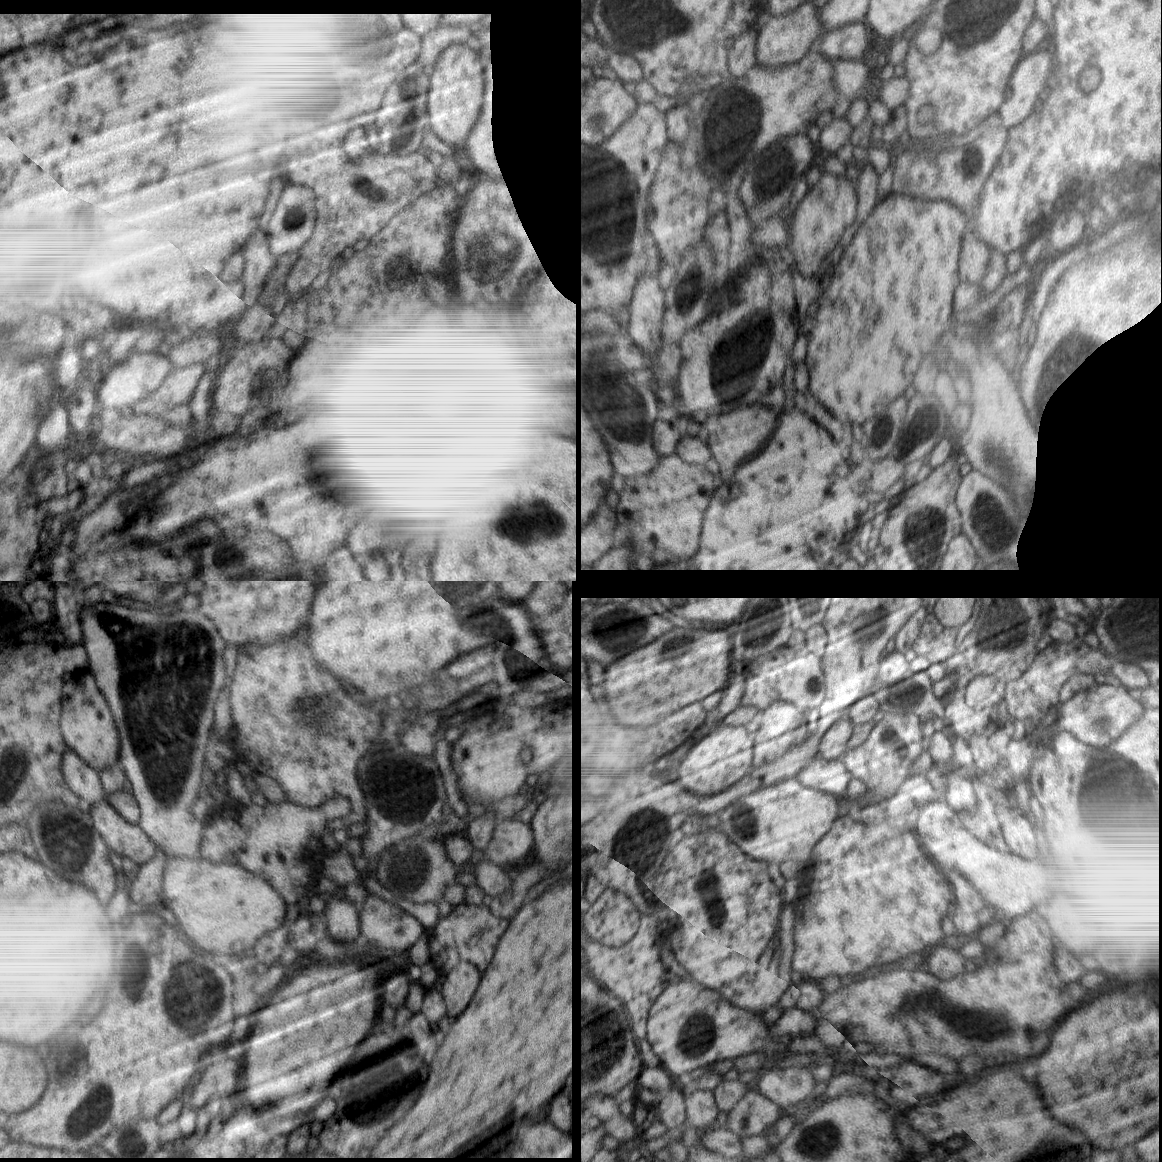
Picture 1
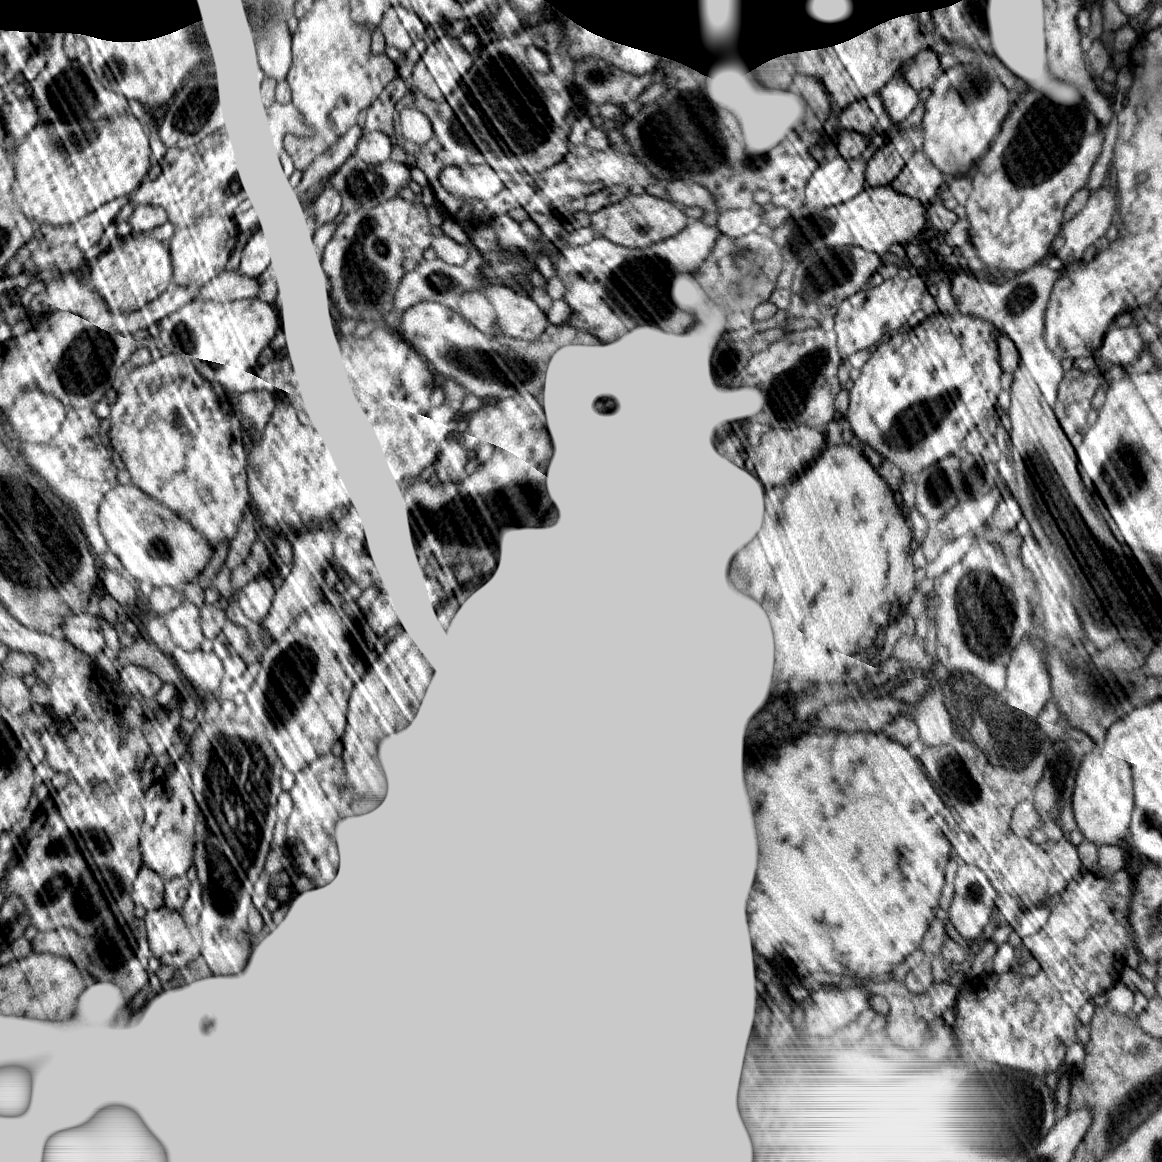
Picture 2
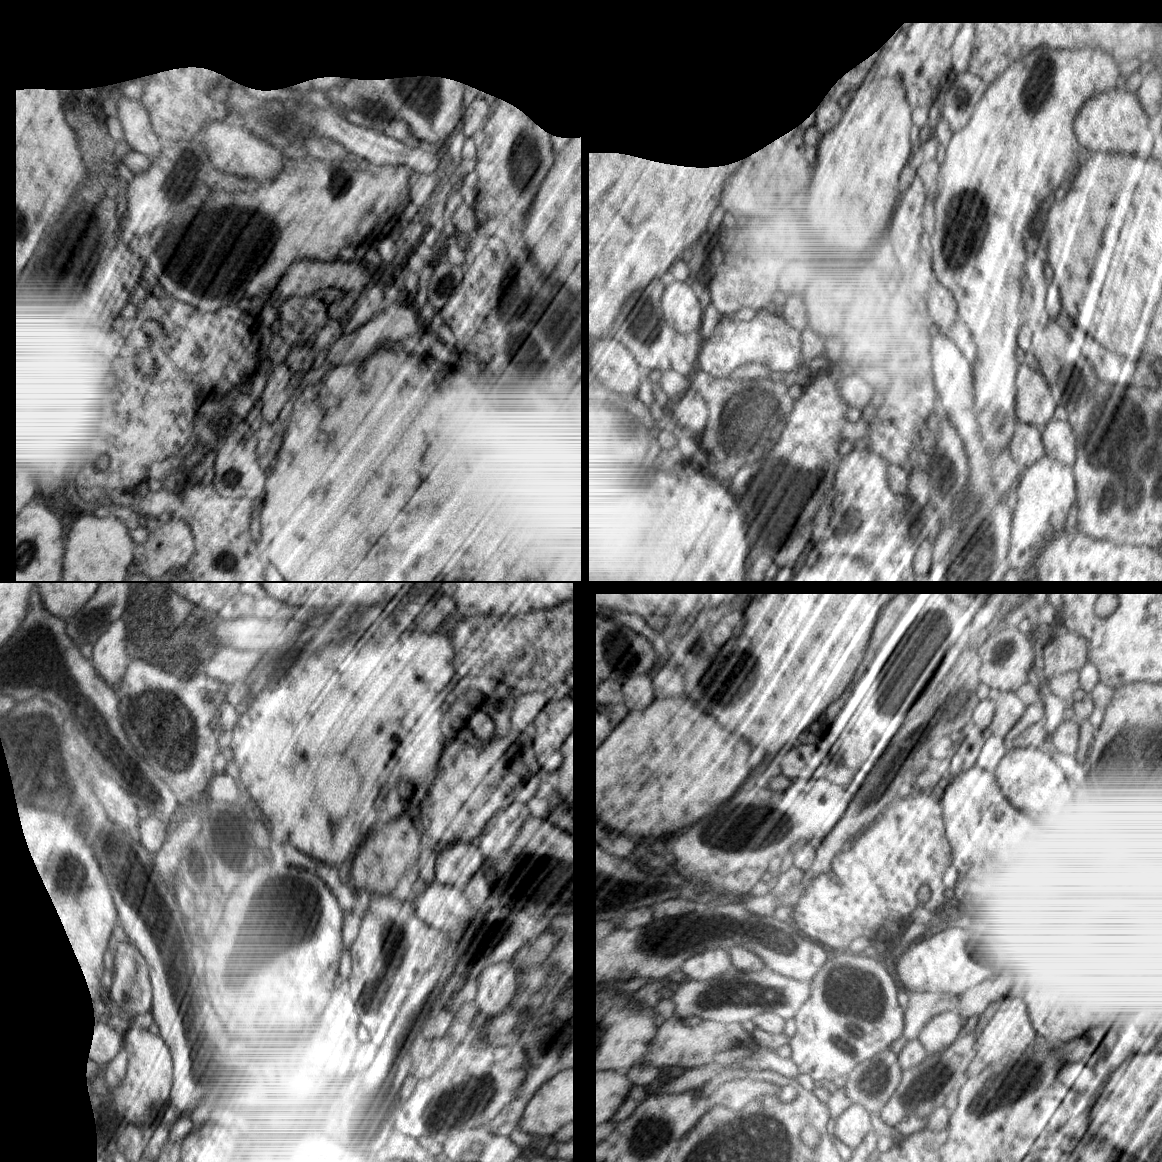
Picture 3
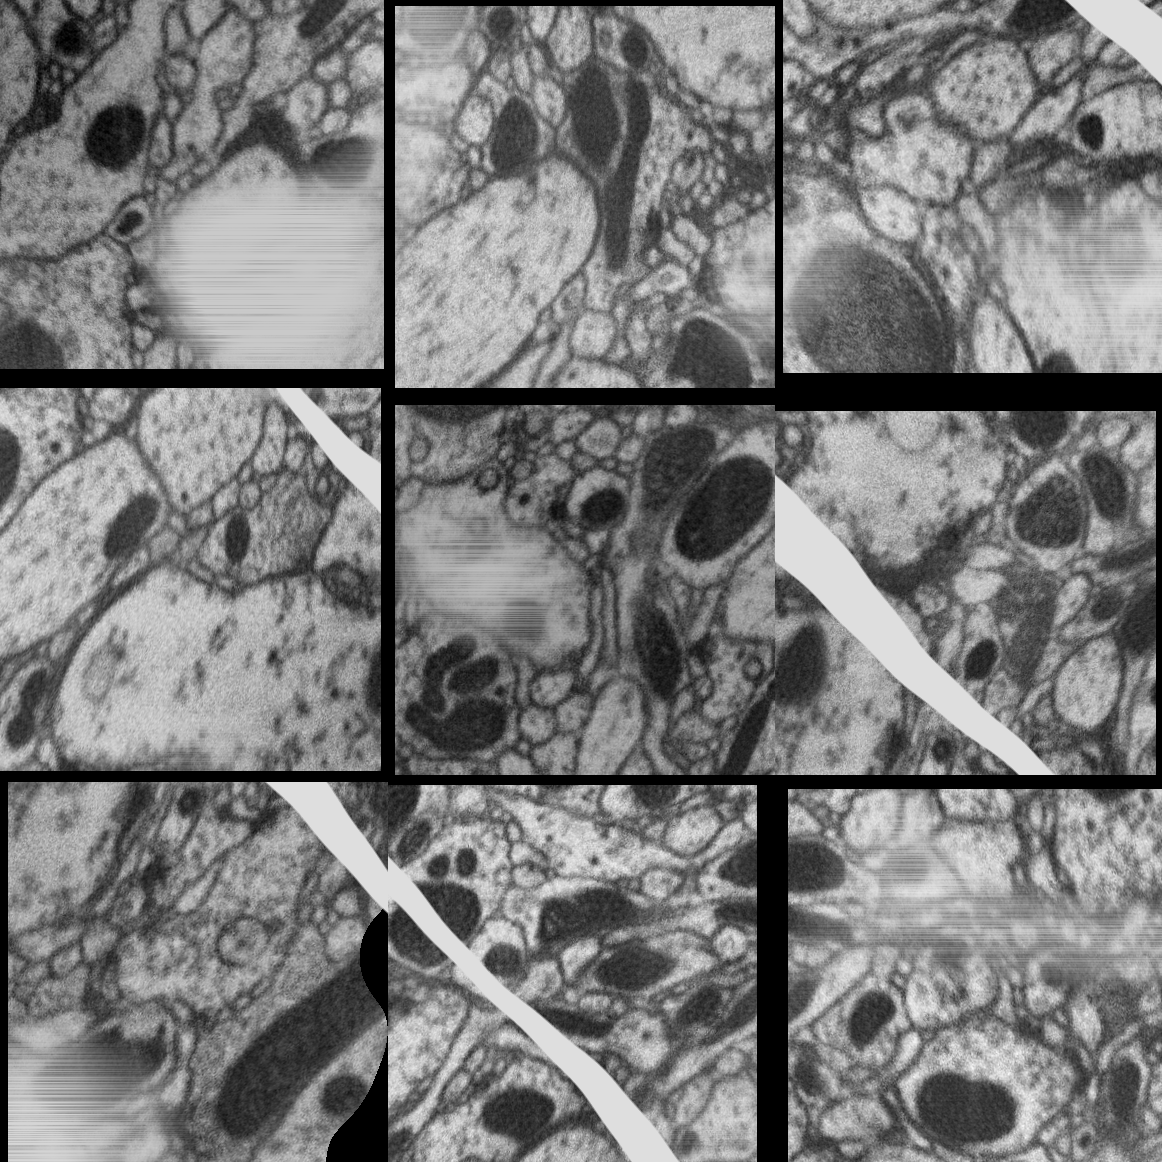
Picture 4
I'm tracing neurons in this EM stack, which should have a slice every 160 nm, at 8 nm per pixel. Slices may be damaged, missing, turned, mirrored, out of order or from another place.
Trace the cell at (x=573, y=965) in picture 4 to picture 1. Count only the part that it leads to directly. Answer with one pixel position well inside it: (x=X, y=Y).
(x=1019, y=831)

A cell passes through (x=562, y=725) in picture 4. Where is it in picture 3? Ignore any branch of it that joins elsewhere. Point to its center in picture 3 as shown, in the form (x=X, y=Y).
(x=1026, y=444)

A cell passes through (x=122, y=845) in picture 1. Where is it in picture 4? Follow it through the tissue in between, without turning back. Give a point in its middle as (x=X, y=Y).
(x=556, y=758)

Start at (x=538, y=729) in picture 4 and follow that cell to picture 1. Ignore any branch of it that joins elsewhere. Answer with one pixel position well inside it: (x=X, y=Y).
(x=83, y=780)

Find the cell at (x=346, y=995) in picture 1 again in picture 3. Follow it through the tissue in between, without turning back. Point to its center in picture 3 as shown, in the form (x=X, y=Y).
(x=852, y=186)

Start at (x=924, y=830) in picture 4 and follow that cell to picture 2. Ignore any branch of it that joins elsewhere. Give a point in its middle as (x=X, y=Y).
(x=883, y=166)

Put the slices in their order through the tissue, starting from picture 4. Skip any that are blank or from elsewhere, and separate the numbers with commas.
4, 3, 2, 1

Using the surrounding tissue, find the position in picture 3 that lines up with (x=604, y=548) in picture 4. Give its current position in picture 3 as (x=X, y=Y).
(x=1005, y=605)

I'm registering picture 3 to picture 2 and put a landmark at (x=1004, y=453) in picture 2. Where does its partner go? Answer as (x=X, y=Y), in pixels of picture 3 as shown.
(x=181, y=900)

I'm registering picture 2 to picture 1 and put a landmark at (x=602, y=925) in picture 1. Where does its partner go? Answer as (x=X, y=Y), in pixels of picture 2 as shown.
(x=13, y=409)

